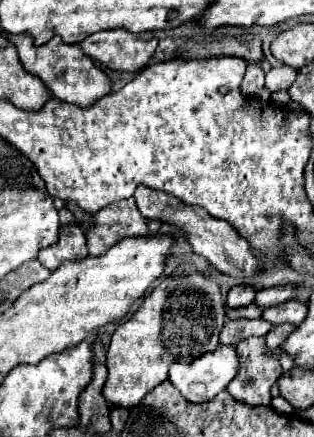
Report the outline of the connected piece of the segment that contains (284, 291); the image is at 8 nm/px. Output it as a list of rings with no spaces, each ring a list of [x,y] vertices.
[[[275,285],[275,287],[267,287],[267,289],[259,289],[255,303],[263,309],[273,307],[277,303],[285,303],[289,299],[293,299],[297,295],[297,287],[295,285]]]

